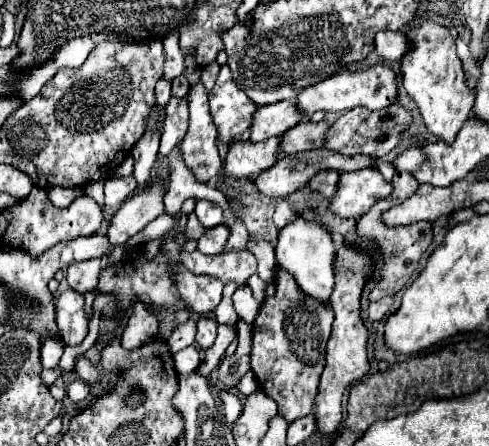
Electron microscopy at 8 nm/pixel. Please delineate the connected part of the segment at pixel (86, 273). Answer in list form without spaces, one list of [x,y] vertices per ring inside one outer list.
[[[96,258],[96,260],[84,260],[84,262],[68,266],[66,280],[68,280],[68,284],[76,292],[84,294],[84,292],[96,288],[98,274],[100,274],[100,258]]]

